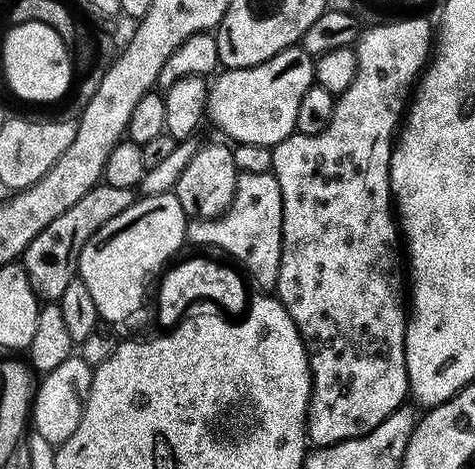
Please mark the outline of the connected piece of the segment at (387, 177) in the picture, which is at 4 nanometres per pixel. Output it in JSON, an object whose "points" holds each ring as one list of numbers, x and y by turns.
{"points":[[403,18,400,22,383,22,380,26,373,27,372,30,364,29,354,47,357,56,357,76,353,76,353,84,349,84,349,88,345,88,345,92,336,97,333,120,329,120,329,128,325,128,325,132,320,134,293,133,273,148,271,169,277,184,281,184,281,204,283,205,281,264,275,281,274,293,295,321,295,326,299,329,299,335,303,337,303,343,307,349,307,358,311,362,311,408,307,416,307,436,316,447,332,446,338,442,373,432,373,428,377,428,381,420,388,418,409,398,407,365,405,364,409,298,405,293,405,258,401,253,401,230,397,225,397,214,393,209,391,193,391,151,397,127,408,109,409,99,417,86,417,79,422,75,432,50,433,26,432,23,430,26,423,18]]}

